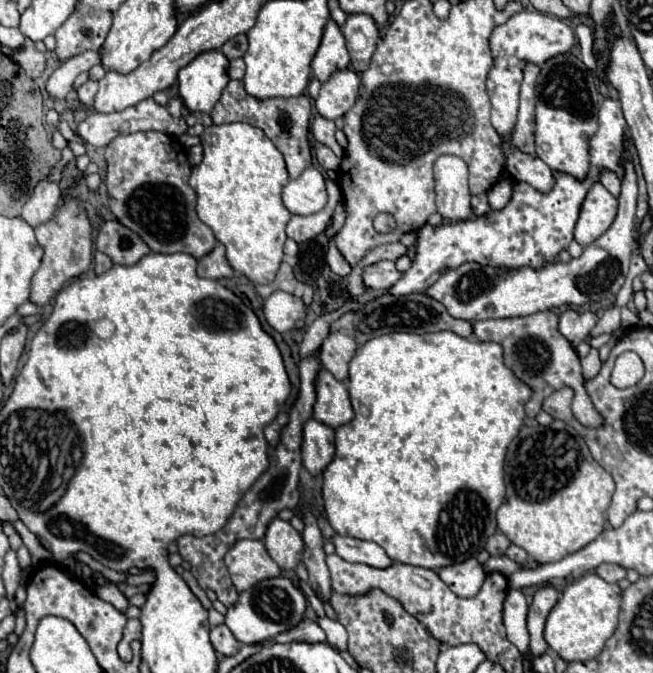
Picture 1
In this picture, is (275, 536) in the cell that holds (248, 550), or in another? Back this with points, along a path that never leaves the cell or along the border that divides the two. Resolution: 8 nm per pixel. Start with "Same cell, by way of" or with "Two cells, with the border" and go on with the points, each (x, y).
Two cells, with the border (262, 540), (262, 543), (264, 543), (264, 547), (266, 547), (266, 549), (268, 550), (268, 555), (270, 555), (270, 557), (283, 569), (284, 574)

